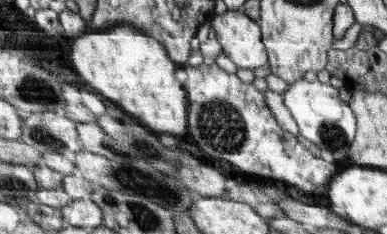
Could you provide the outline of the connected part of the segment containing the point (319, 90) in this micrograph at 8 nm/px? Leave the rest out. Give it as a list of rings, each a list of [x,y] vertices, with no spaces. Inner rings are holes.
[[[299,79],[291,82],[283,93],[283,103],[290,111],[292,118],[299,127],[299,134],[319,149],[326,149],[332,154],[335,163],[344,164],[350,161],[351,147],[355,142],[358,124],[351,104],[344,101],[338,93],[338,88],[331,82]]]

